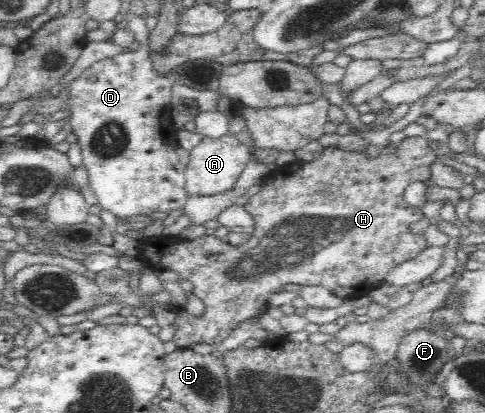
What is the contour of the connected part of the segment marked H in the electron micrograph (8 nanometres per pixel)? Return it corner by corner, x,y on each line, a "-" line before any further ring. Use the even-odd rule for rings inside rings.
425,135
405,138
396,145
381,148
376,157
362,152
344,151
338,146
324,148
322,157
306,163
295,161
278,167
262,182
262,191
246,203
246,211
255,221
253,236
242,247
234,247
226,240
205,234
194,240
170,239
166,235
148,239
140,245
139,257
145,264
168,267
193,285
193,295
206,307
202,317
194,318
186,310
179,310
175,320
178,330
173,342
178,348
206,343
216,348
247,319
258,317
268,309
268,298
278,293
282,285
295,283
322,286
345,299
368,295
382,282
391,269
410,261
426,249
425,237
412,234
408,227
424,217
422,210
412,208
404,199
406,187
415,181
430,179
430,165
437,154
428,146

